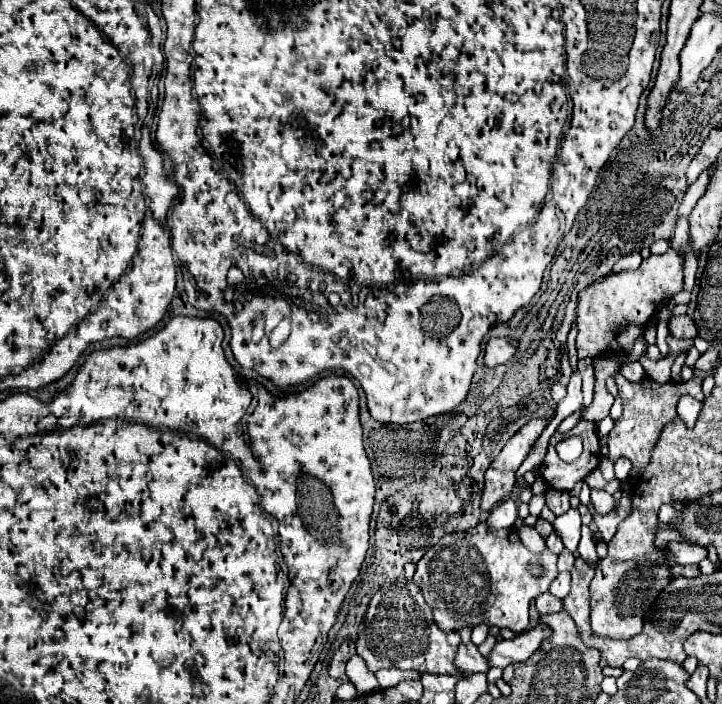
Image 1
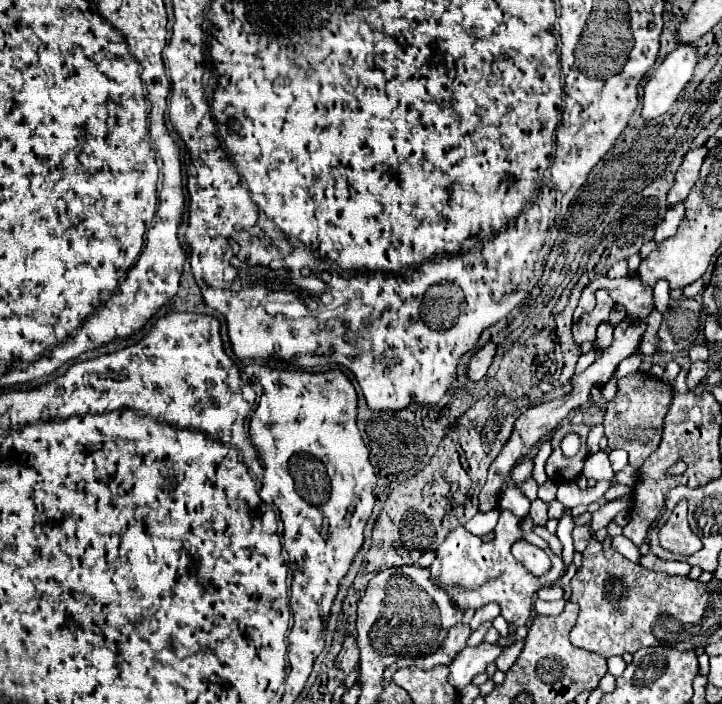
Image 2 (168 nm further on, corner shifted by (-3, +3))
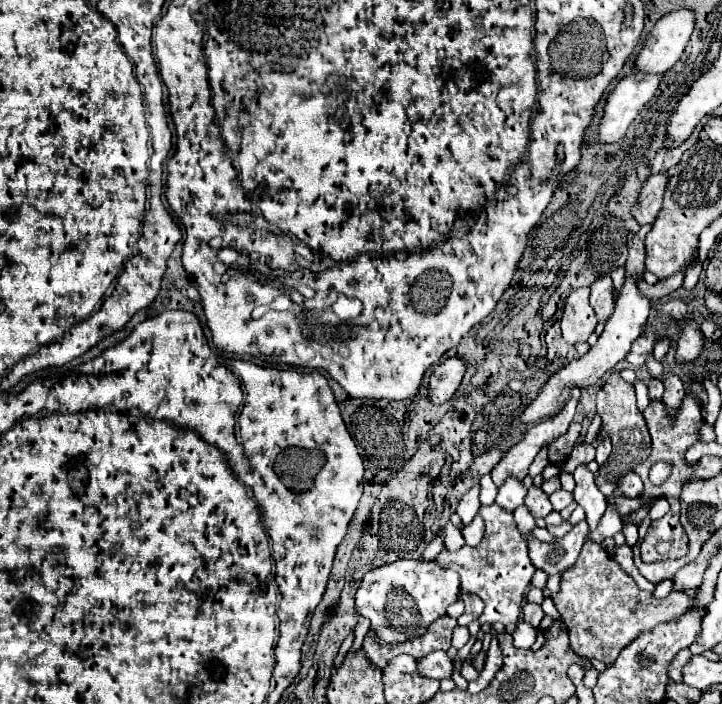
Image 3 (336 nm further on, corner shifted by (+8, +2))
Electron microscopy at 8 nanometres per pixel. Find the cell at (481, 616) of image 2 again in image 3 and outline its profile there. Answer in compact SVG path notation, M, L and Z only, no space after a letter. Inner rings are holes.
M462 594L462 600L466 604L466 612L458 618L458 624L460 626L468 626L472 620L476 620L480 614L482 614L482 600L476 596L476 594Z

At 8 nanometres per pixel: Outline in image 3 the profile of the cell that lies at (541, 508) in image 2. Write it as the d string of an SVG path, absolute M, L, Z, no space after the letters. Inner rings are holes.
M532 486L528 490L528 494L526 494L526 506L530 508L530 514L534 518L546 518L554 510L552 504L550 504L550 500L548 500L548 496L538 486Z

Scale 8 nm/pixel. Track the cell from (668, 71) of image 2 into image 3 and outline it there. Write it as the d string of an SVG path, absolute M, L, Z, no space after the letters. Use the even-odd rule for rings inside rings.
M632 74L616 84L604 102L598 126L598 138L602 144L614 144L626 134L636 114L654 98L660 80L662 76L658 74Z

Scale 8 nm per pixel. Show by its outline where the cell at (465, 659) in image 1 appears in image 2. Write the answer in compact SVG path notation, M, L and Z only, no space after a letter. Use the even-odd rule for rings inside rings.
M455 625L449 631L449 637L445 639L445 643L441 645L441 649L437 653L431 653L427 657L415 657L415 659L401 659L393 665L389 665L385 669L385 681L389 681L393 677L393 673L401 667L419 667L419 669L433 669L435 665L451 665L451 659L455 659L455 655L459 651L463 651L463 647L467 647L467 639L471 635L469 625Z

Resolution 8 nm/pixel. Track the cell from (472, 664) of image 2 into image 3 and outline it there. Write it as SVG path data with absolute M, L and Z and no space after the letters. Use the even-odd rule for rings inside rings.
M442 650L432 652L432 654L418 660L418 670L420 670L420 676L424 676L424 678L436 678L436 680L450 678L452 668L454 668L452 660Z

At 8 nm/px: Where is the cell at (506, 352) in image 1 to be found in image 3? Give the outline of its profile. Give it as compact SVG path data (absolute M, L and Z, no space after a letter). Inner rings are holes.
M448 358L446 362L438 364L428 382L428 400L432 404L442 404L450 400L462 382L464 370L466 364L460 358Z

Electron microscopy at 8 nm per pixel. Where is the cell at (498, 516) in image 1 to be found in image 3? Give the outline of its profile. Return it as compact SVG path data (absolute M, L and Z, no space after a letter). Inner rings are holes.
M510 476L500 488L498 488L498 496L496 496L496 504L500 504L504 510L514 512L520 504L524 504L524 496L526 496L526 488L522 486L520 480L516 480L514 476Z

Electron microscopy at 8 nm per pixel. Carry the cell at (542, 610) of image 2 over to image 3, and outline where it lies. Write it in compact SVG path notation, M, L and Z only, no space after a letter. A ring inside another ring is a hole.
M526 602L526 606L522 608L522 620L524 620L524 622L528 622L530 626L538 628L542 618L544 618L542 606L540 606L540 604L530 604L530 602Z

